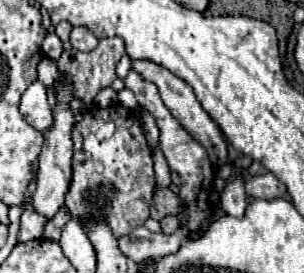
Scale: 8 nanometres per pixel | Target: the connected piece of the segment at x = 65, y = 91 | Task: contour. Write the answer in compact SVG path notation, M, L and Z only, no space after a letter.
M59 83L57 87L57 107L53 113L53 125L43 133L45 143L39 155L39 175L37 175L37 189L33 193L33 209L35 213L43 215L45 219L53 219L55 213L63 207L63 197L71 183L71 155L73 155L73 141L69 137L73 129L73 113L67 107L73 99L73 91L67 83Z

